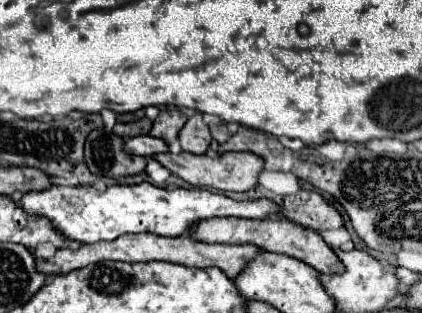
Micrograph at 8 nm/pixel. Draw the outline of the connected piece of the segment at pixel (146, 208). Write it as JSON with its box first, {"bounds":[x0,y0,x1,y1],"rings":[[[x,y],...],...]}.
{"bounds":[17,183,279,245],"rings":[[[151,183],[139,185],[111,185],[105,191],[97,191],[95,187],[49,187],[45,191],[23,193],[17,201],[19,207],[27,215],[45,217],[51,221],[51,227],[59,231],[69,241],[77,241],[83,245],[113,241],[125,233],[155,233],[165,237],[179,237],[189,231],[191,223],[197,219],[209,217],[247,217],[247,219],[263,219],[275,217],[279,219],[279,207],[267,199],[259,201],[233,201],[225,195],[207,191],[207,189],[161,189]]]}

